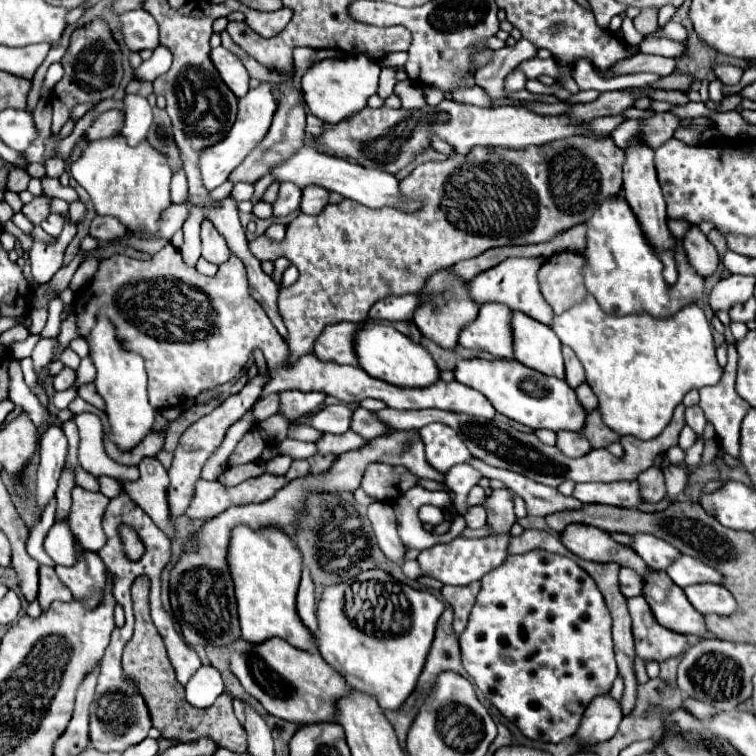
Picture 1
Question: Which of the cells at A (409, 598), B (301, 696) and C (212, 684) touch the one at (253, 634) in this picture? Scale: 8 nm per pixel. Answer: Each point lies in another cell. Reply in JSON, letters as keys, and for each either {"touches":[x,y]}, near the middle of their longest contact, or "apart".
{"A":{"touches":[315,641]},"B":{"touches":[281,639]},"C":"apart"}

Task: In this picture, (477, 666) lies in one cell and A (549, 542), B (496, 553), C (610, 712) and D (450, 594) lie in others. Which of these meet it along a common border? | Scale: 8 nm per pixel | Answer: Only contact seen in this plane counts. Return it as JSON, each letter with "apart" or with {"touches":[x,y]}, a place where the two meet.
{"A":{"touches":[538,548]},"B":{"touches":[495,568]},"C":{"touches":[586,709]},"D":{"touches":[471,608]}}

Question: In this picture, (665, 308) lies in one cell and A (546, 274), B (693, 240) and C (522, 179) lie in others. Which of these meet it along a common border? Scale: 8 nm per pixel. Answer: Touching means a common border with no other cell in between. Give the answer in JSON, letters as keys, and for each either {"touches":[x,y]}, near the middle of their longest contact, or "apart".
{"A":{"touches":[581,274]},"B":{"touches":[688,261]},"C":{"touches":[600,205]}}

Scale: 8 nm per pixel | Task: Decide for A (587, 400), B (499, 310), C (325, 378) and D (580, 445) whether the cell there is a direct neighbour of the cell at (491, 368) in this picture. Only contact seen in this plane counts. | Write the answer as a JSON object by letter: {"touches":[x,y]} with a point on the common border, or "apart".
{"A":{"touches":[579,402]},"B":{"touches":[503,358]},"C":{"touches":[478,391]},"D":{"touches":[569,430]}}

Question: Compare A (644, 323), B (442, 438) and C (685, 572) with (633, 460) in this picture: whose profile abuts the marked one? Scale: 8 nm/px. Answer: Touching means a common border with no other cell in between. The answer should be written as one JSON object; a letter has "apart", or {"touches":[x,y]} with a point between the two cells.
{"A":{"touches":[659,434]},"B":{"touches":[455,431]},"C":"apart"}

